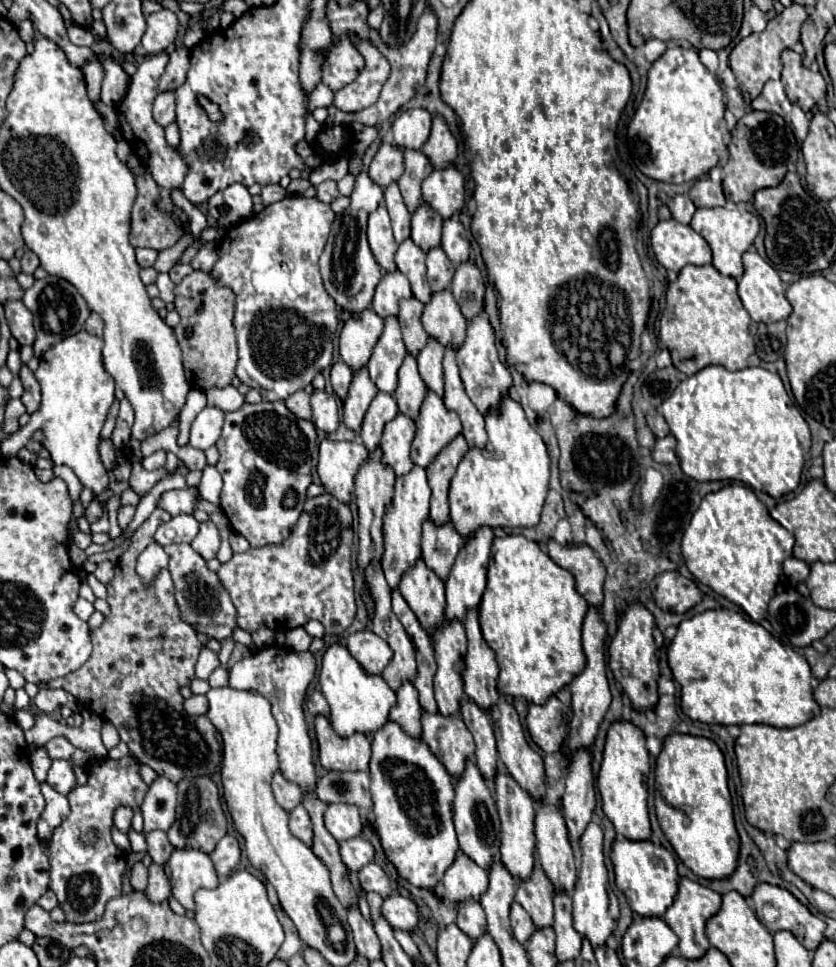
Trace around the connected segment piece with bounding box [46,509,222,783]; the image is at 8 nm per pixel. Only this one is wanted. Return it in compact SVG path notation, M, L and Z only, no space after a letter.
M156 509L134 533L130 547L124 551L124 555L116 563L116 577L106 585L108 589L108 605L110 605L110 615L104 617L104 623L92 631L92 655L90 659L74 673L62 677L62 679L52 679L46 683L46 687L56 689L62 687L70 695L76 697L78 705L100 715L102 719L110 721L116 729L120 739L128 745L130 753L142 763L152 767L158 775L178 783L182 777L202 777L210 775L216 765L222 759L220 751L220 741L216 735L214 725L202 715L188 715L182 707L184 697L180 695L178 687L188 685L188 681L194 677L194 665L198 661L200 653L200 639L198 633L190 623L186 623L180 615L178 603L174 599L174 585L170 579L170 573L162 569L152 585L150 591L142 585L140 577L136 575L136 559L138 555L154 543L154 533L160 523L168 521L170 515L164 509Z

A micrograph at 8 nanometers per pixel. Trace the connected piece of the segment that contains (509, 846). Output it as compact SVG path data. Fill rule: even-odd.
M498 771L496 781L496 803L498 803L498 815L502 821L502 845L500 845L500 853L502 853L502 863L504 867L510 871L512 877L516 879L530 879L534 865L536 865L536 837L534 837L534 817L536 817L536 809L534 809L534 801L530 799L530 795L504 771Z

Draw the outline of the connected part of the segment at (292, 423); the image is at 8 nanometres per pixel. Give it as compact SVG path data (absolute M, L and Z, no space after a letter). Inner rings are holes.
M262 401L256 405L244 403L240 409L224 415L224 429L216 447L220 451L216 467L224 479L220 507L226 513L232 529L246 537L252 547L282 543L298 521L306 501L306 489L312 483L312 461L314 453L318 451L314 423L290 413L282 401Z

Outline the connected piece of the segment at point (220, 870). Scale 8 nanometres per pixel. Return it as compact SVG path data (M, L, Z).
M232 835L222 837L216 845L216 849L210 853L210 859L216 867L218 877L226 879L234 871L234 867L240 863L240 847L238 847L236 837L232 837Z

